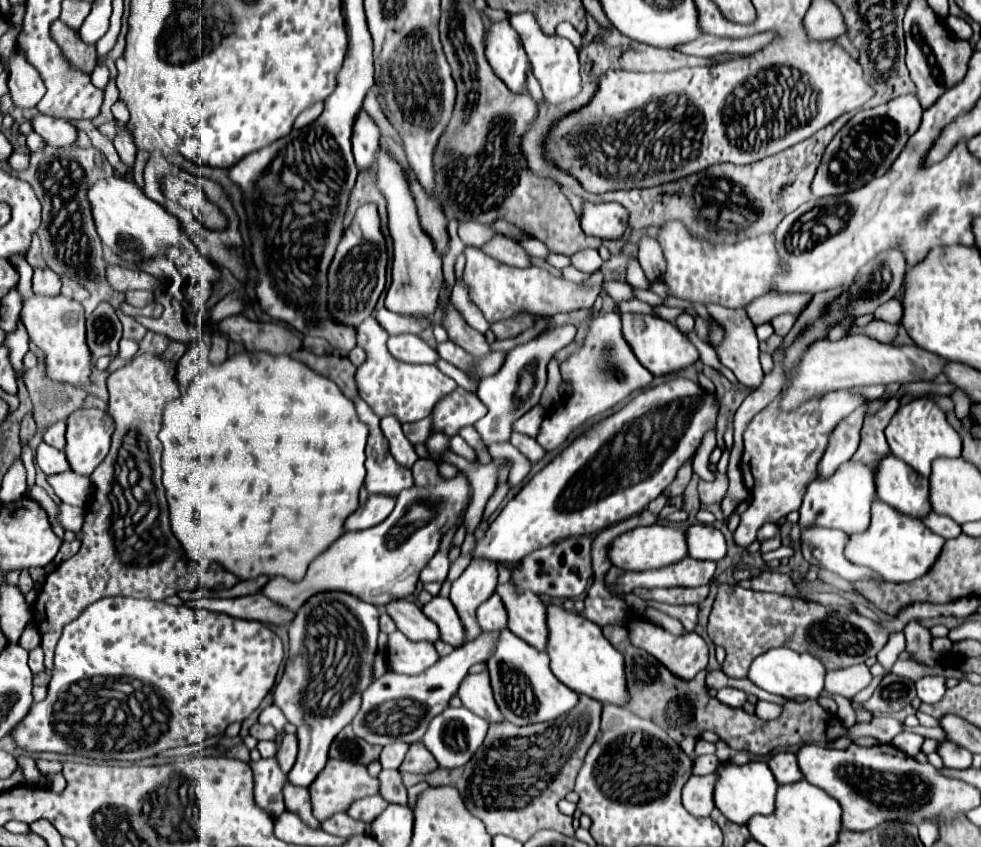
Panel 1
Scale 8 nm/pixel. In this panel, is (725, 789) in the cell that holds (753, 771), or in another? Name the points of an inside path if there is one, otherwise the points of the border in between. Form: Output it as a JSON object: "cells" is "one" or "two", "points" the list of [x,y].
{"cells":"one","points":[[741,786]]}

